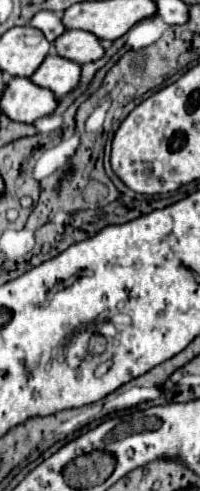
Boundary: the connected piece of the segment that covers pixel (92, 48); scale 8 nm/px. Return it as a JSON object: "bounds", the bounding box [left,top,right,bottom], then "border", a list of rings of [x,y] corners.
{"bounds":[56,29,106,65],"border":[[[76,29],[60,35],[60,39],[56,39],[56,49],[60,57],[66,57],[82,65],[90,61],[98,61],[106,53],[102,41],[94,33],[76,31]]]}

